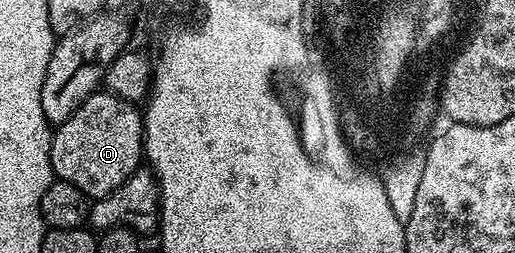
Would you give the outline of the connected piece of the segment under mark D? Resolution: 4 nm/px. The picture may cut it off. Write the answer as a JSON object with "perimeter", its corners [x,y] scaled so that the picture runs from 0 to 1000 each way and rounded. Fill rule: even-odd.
{"perimeter":[[[208,360],[177,368],[159,407],[159,423],[151,423],[151,439],[136,455],[136,470],[107,498],[97,581],[103,688],[118,715],[142,727],[171,787],[204,779],[214,771],[214,755],[237,739],[237,723],[245,723],[245,708],[252,708],[252,692],[274,664],[278,553],[280,466],[258,403],[239,399],[235,383]]]}

